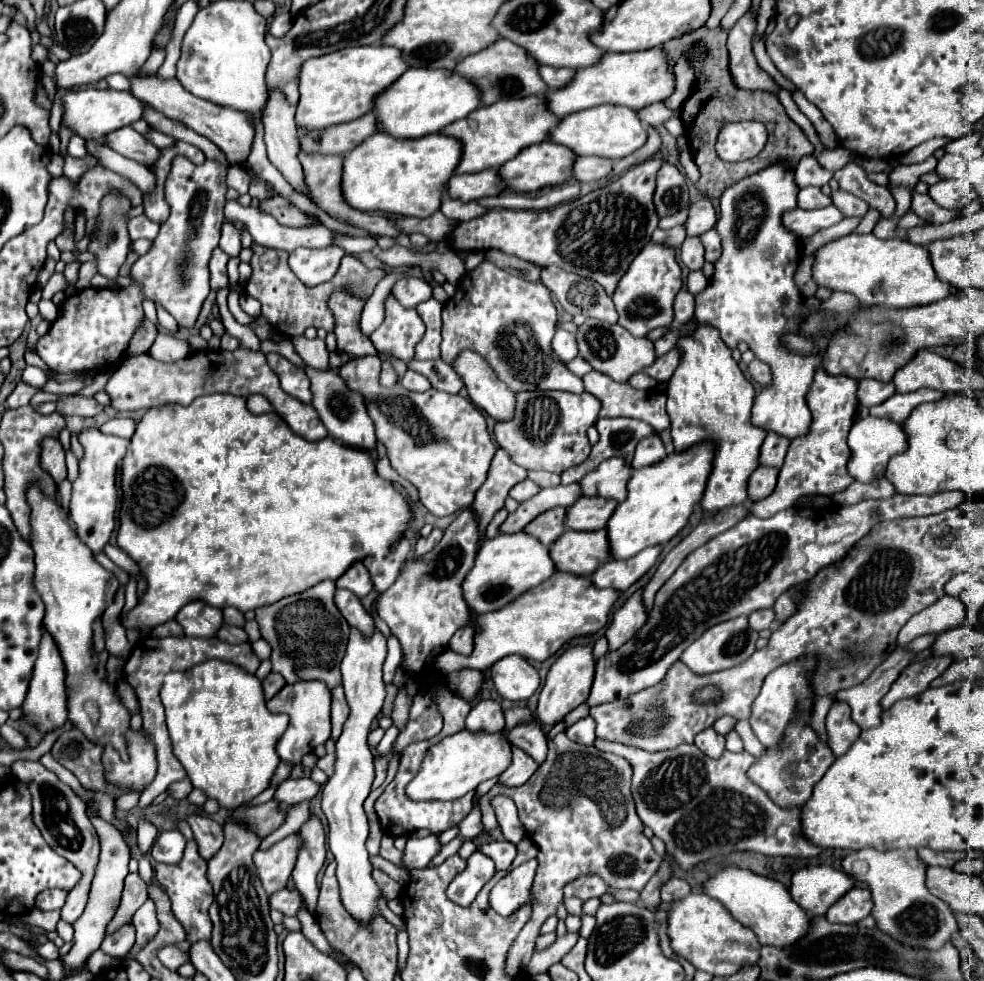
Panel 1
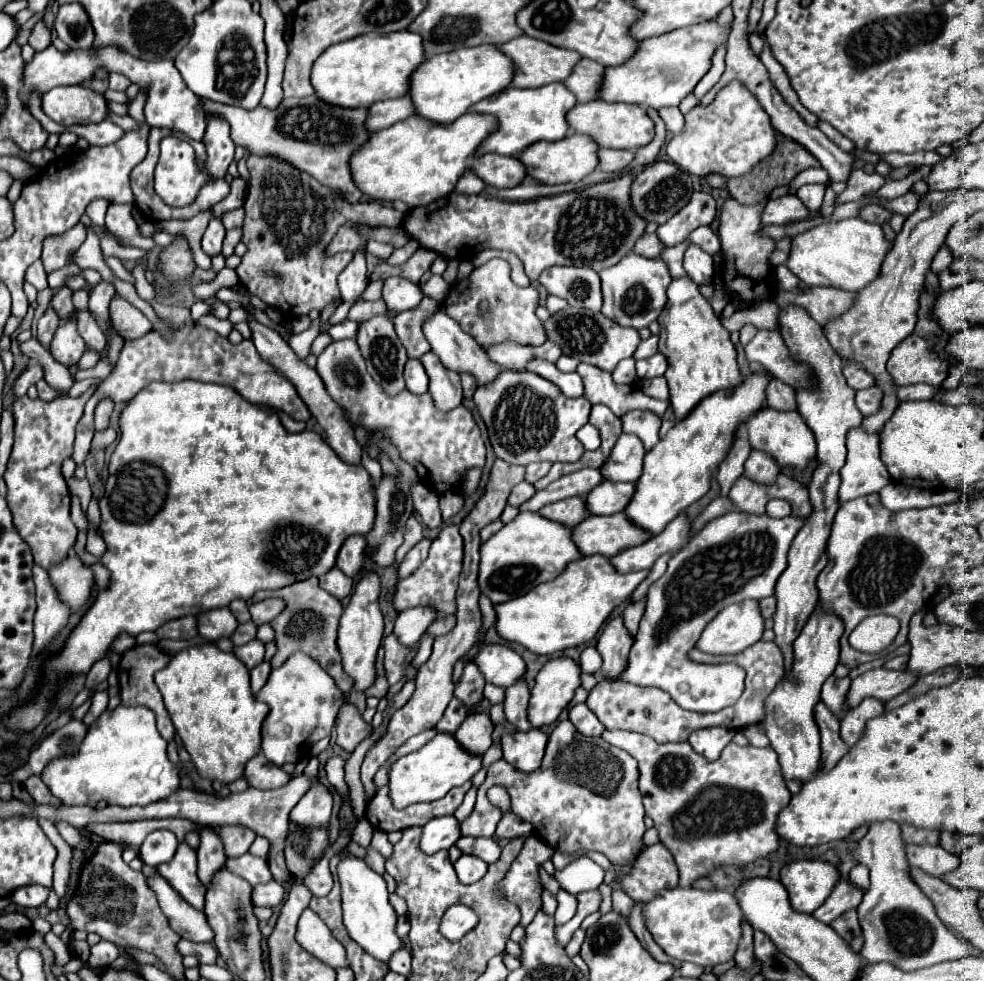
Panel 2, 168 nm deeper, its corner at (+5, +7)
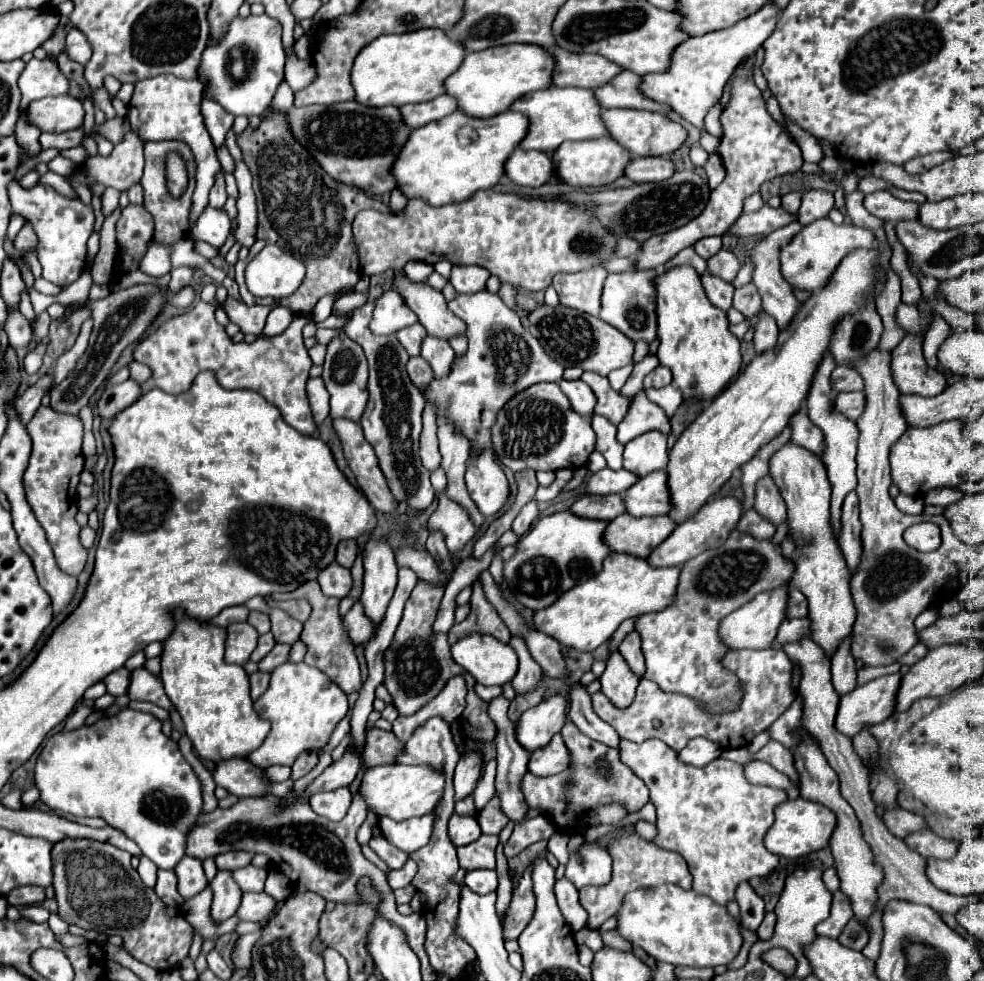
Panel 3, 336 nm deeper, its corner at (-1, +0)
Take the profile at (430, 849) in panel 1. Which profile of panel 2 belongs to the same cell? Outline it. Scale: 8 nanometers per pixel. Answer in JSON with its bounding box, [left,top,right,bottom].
[419,815,459,855]

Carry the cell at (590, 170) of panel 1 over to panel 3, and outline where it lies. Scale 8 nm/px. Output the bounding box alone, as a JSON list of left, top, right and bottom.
[625,156,675,182]

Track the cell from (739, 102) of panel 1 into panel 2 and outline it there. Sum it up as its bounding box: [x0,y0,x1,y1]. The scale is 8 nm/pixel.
[727,131,819,205]

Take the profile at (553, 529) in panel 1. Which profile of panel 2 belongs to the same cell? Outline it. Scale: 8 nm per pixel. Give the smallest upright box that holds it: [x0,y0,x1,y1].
[539,497,585,527]

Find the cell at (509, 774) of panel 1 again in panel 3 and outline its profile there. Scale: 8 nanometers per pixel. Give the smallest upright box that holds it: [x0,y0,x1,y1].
[529,734,571,776]

